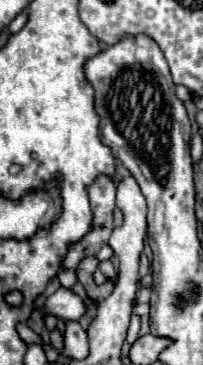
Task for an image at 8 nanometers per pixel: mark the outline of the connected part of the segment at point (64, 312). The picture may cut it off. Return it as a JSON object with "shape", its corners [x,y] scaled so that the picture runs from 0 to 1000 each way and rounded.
{"shape":[[[335,789],[276,795],[256,811],[227,816],[197,860],[276,866],[296,877],[384,877],[424,855],[424,833]]]}

